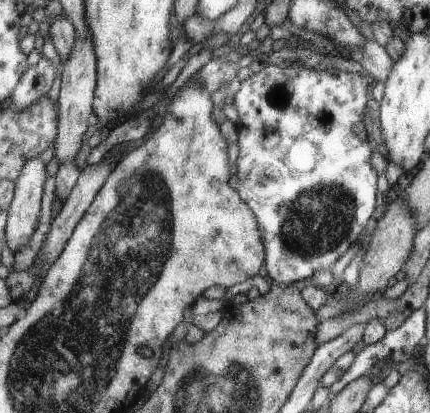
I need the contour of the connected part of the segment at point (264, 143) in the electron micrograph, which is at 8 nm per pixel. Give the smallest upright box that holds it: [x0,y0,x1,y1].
[233,65,377,285]

